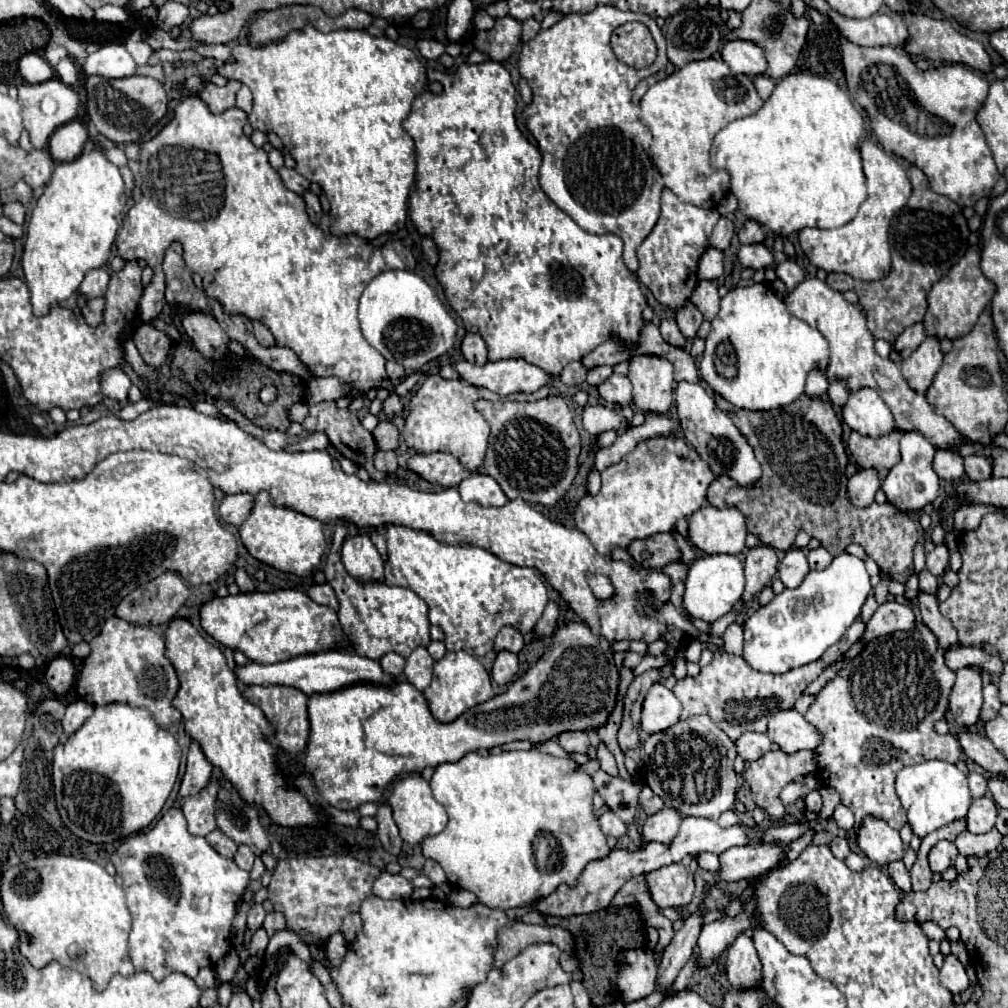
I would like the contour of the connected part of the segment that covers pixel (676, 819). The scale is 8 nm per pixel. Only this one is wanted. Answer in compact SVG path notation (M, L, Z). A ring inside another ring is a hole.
M672 808L660 810L660 814L648 816L644 826L642 826L642 842L660 842L660 844L670 844L680 830L680 816Z

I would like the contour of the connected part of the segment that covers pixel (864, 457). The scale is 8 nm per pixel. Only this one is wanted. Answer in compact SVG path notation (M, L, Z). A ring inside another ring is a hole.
M898 430L884 438L870 438L870 436L852 432L848 438L848 448L856 458L858 466L876 468L880 478L884 478L890 472L890 468L894 468L900 462L898 442L900 442Z

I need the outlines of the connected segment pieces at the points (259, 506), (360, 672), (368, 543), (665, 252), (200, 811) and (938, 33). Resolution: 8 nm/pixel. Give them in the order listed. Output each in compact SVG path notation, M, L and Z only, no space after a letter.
M266 492L256 494L254 510L248 516L248 520L240 526L240 540L256 560L276 570L296 574L300 578L306 578L314 572L314 568L322 562L324 550L326 550L324 530L318 520L288 508L274 506Z
M318 652L318 654L300 654L282 662L274 664L258 664L248 662L244 666L236 666L236 678L246 686L292 686L302 690L306 696L324 694L332 690L340 690L340 686L348 686L348 682L392 682L390 674L384 674L380 662L362 658L356 654L342 654L342 652Z
M358 534L344 542L342 546L342 562L346 572L358 582L384 582L384 560L370 536Z
M668 188L662 192L660 220L638 248L640 268L636 276L664 308L676 312L690 300L692 290L698 284L698 260L710 248L710 234L718 218L718 210L706 210L694 204L686 204Z
M212 776L210 784L196 796L184 798L182 812L188 820L188 830L196 836L206 836L216 828L214 810L216 810L216 792L218 792L218 778Z
M904 14L906 26L910 30L910 40L904 44L904 48L910 54L922 54L930 60L940 60L940 62L956 62L956 64L968 64L974 70L988 72L992 68L992 60L984 46L976 40L970 40L956 32L948 20L934 20L928 16L916 16L916 14Z

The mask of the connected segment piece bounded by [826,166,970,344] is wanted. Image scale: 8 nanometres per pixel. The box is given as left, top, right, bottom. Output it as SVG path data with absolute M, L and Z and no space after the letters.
M916 166L908 168L908 178L912 182L912 196L908 204L892 218L890 224L890 250L892 250L892 270L886 278L876 282L852 280L848 274L828 274L826 282L838 290L852 290L858 294L860 306L866 314L868 328L876 338L890 344L902 334L904 328L920 322L928 310L928 292L934 282L938 282L948 270L964 256L968 250L968 224L956 202L946 196L932 192L928 178Z

